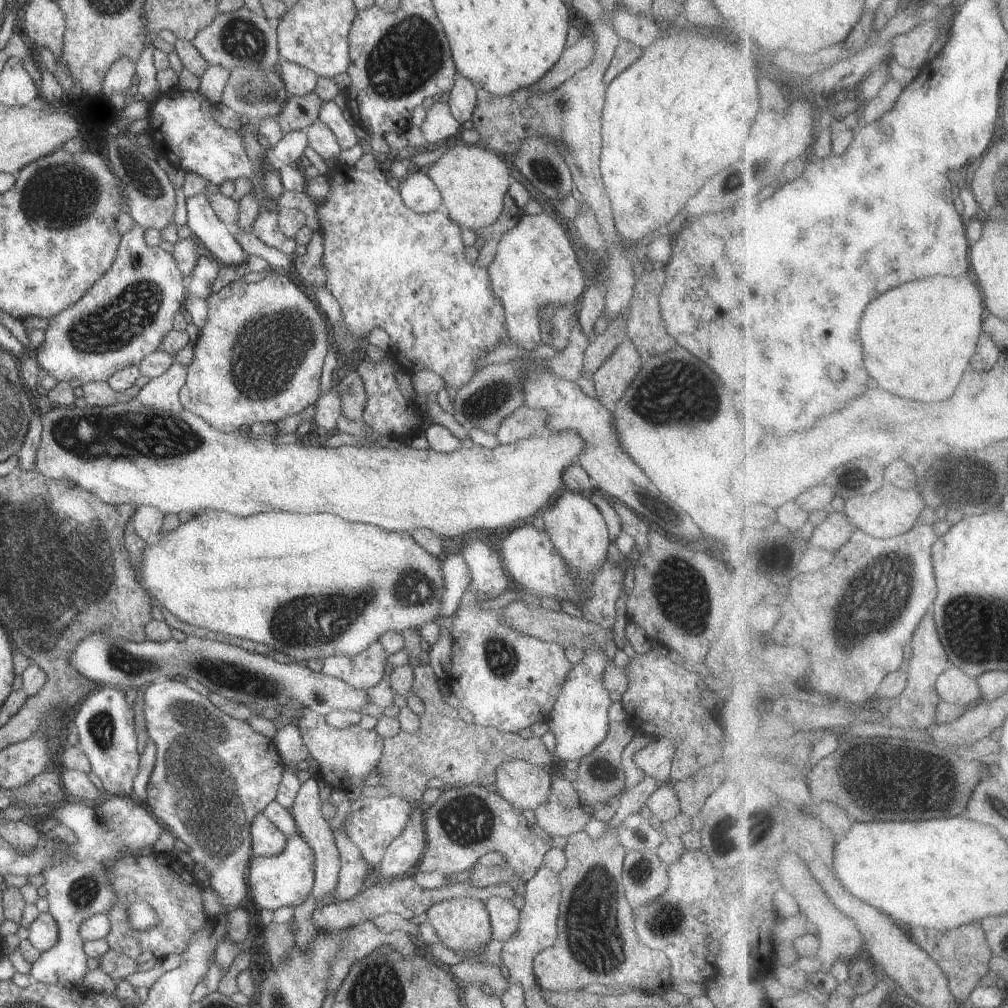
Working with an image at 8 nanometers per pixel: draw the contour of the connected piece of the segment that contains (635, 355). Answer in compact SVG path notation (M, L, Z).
M626 338L592 374L596 398L608 409L614 410L614 406L641 371L644 361L630 339Z

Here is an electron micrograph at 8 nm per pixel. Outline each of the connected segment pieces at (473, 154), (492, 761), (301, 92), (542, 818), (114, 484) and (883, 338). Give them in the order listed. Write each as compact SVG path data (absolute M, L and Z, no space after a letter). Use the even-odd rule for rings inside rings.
M451 142L450 150L424 169L439 188L443 198L443 211L462 230L476 230L496 222L502 208L504 196L510 186L510 172L503 156L493 150L469 145L465 142Z
M424 663L418 665L414 670L415 680L412 686L425 704L425 712L419 717L419 729L415 733L400 731L397 735L384 739L383 753L378 761L377 771L382 775L383 784L392 796L397 796L407 801L415 802L422 799L426 792L428 780L442 780L444 787L459 787L476 785L479 787L492 787L496 780L496 769L498 765L506 760L523 760L537 767L555 769L552 752L548 751L540 737L534 736L523 738L518 733L504 733L494 727L482 727L474 722L466 722L460 718L458 711L446 703L440 688L438 678L432 671L430 665Z
M280 60L278 75L285 84L287 93L292 96L304 96L314 93L317 87L318 75L306 67L290 61Z
M551 798L536 807L537 823L553 838L562 842L568 835L584 831L590 822L594 809L586 806L575 806L567 809L558 800Z
M134 400L132 402L128 401L128 404L116 403L107 407L53 407L53 409L41 415L40 422L43 426L43 431L41 432L41 443L35 458L36 472L42 473L47 479L76 483L79 487L85 488L86 491L93 492L109 505L120 503L132 503L135 506L152 505L159 508L166 515L178 515L182 511L196 515L212 509L236 514L236 516L250 516L250 514L258 514L258 512L264 512L264 510L266 512L304 512L304 514L330 512L330 514L346 518L346 520L352 520L352 522L374 524L374 526L378 526L382 530L390 530L390 526L392 526L394 532L412 532L412 530L424 528L440 534L444 540L460 539L460 536L469 532L479 534L501 533L502 531L509 531L511 528L518 526L518 524L522 524L522 522L532 522L536 515L541 514L548 507L548 502L556 498L558 492L564 489L563 470L567 466L577 463L577 456L582 451L585 451L586 446L584 439L579 434L576 434L574 431L562 431L561 433L549 432L544 437L518 441L509 445L500 445L494 449L487 449L479 444L474 444L473 447L462 447L451 453L439 453L430 448L418 450L406 446L397 450L379 446L372 447L366 444L362 444L362 446L342 445L337 448L326 446L298 446L298 448L290 448L290 446L282 444L278 448L270 438L254 436L247 430L240 431L239 433L221 433L218 429L209 425L203 418L186 409L173 413L172 411L151 409L143 404L134 406Z
M974 273L962 278L934 276L926 280L916 280L898 286L886 296L874 300L866 310L866 320L862 324L862 340L866 344L866 364L872 376L886 388L904 398L916 398L922 402L944 402L958 390L984 332L984 314L988 314L984 296L980 292L978 279Z

